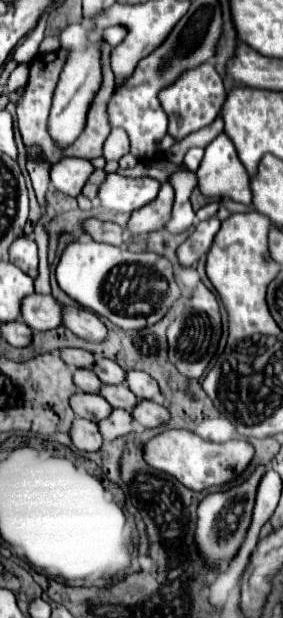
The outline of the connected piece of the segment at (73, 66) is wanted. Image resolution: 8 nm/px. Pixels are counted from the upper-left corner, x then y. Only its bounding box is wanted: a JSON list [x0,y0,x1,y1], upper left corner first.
[48,24,102,148]

